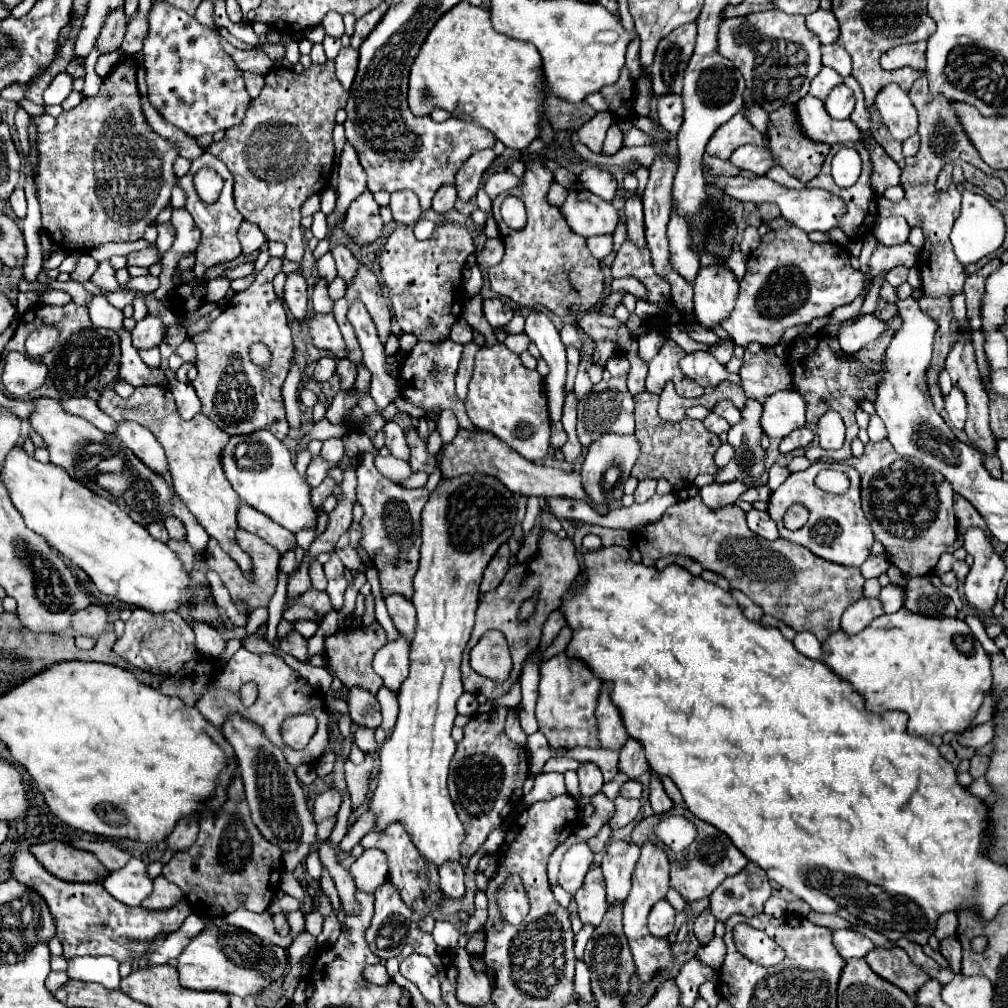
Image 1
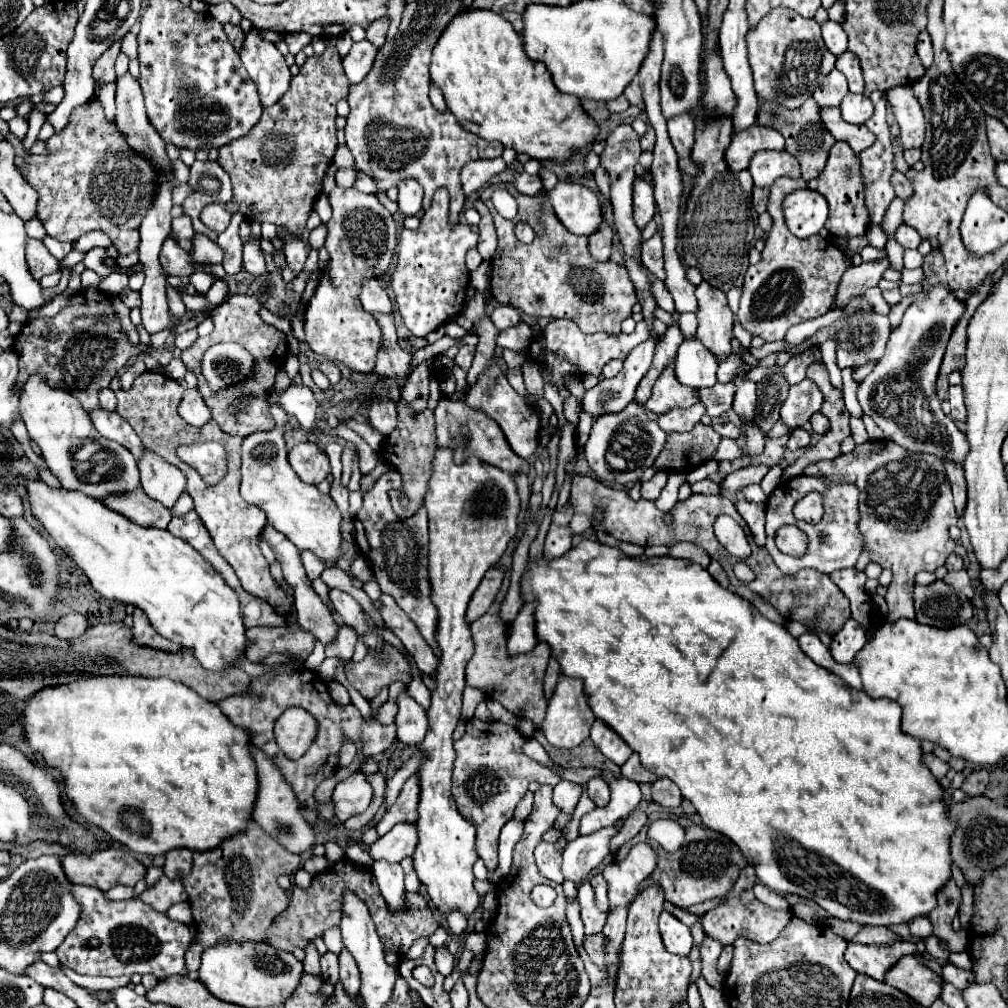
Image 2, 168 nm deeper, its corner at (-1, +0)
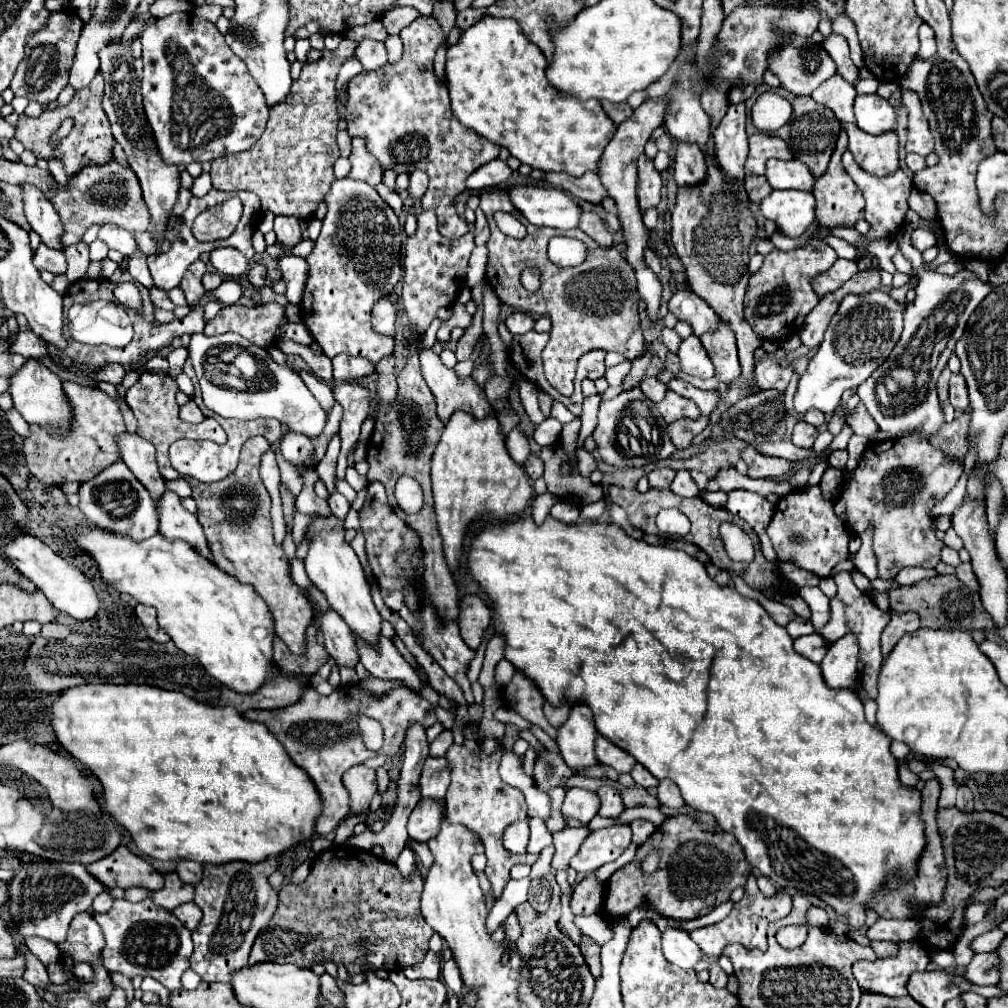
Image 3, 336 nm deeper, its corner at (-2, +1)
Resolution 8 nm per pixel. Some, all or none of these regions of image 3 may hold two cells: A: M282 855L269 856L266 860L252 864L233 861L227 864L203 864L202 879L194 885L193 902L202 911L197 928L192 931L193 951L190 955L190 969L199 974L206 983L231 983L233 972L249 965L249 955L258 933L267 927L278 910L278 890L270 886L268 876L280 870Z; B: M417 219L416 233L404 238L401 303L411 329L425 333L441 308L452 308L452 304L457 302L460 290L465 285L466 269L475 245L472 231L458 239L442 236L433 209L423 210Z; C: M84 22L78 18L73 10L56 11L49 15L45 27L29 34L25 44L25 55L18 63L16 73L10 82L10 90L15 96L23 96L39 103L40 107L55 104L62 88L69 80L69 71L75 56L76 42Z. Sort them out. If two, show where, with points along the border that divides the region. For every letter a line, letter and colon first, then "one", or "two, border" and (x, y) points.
A: one
B: one
C: one

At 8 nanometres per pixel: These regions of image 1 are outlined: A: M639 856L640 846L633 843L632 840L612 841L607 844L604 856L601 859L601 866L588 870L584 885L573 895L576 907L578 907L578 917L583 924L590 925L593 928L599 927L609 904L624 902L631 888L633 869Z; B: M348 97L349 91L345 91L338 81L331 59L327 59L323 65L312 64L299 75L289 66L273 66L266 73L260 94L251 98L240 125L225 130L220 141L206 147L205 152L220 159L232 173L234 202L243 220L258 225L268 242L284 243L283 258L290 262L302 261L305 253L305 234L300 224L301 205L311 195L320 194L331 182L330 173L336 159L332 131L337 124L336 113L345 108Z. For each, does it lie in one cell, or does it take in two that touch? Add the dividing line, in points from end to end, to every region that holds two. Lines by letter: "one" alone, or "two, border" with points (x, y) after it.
A: two, border (601, 866), (606, 891), (606, 902), (608, 904)
B: one

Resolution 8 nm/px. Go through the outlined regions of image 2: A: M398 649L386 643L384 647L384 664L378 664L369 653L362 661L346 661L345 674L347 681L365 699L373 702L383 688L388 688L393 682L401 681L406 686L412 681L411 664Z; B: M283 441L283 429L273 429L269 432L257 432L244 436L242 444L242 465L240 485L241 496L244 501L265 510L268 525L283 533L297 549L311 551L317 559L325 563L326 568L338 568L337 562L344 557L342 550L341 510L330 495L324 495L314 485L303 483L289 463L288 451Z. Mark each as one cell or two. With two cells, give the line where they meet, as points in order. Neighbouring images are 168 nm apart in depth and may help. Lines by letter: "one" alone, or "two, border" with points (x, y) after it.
A: one
B: one

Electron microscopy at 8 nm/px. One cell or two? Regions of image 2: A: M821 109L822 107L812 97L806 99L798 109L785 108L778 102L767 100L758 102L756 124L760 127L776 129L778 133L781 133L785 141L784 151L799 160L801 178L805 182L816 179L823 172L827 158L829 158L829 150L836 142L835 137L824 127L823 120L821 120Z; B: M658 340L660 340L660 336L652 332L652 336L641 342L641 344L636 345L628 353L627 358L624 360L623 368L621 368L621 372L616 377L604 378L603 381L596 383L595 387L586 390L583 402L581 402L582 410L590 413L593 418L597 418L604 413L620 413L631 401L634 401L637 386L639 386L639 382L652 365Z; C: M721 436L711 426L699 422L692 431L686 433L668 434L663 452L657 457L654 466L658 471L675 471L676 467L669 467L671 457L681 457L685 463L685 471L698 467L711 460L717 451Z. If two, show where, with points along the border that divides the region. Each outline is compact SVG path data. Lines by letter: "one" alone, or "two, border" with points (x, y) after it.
A: one
B: one
C: one

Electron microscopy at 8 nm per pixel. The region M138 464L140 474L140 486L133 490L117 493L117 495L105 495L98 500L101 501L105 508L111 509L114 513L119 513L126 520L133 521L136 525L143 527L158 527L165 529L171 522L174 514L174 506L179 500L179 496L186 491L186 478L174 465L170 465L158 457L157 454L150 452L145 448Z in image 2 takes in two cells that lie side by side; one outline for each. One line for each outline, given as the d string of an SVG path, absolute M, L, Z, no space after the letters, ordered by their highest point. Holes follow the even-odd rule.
M145 448L138 464L140 486L154 501L172 512L179 496L186 491L186 478L174 465Z
M141 486L117 493L117 495L105 495L98 500L105 505L105 508L109 508L114 513L126 517L126 520L143 527L165 529L174 516L166 507L158 504L158 501L148 497Z

